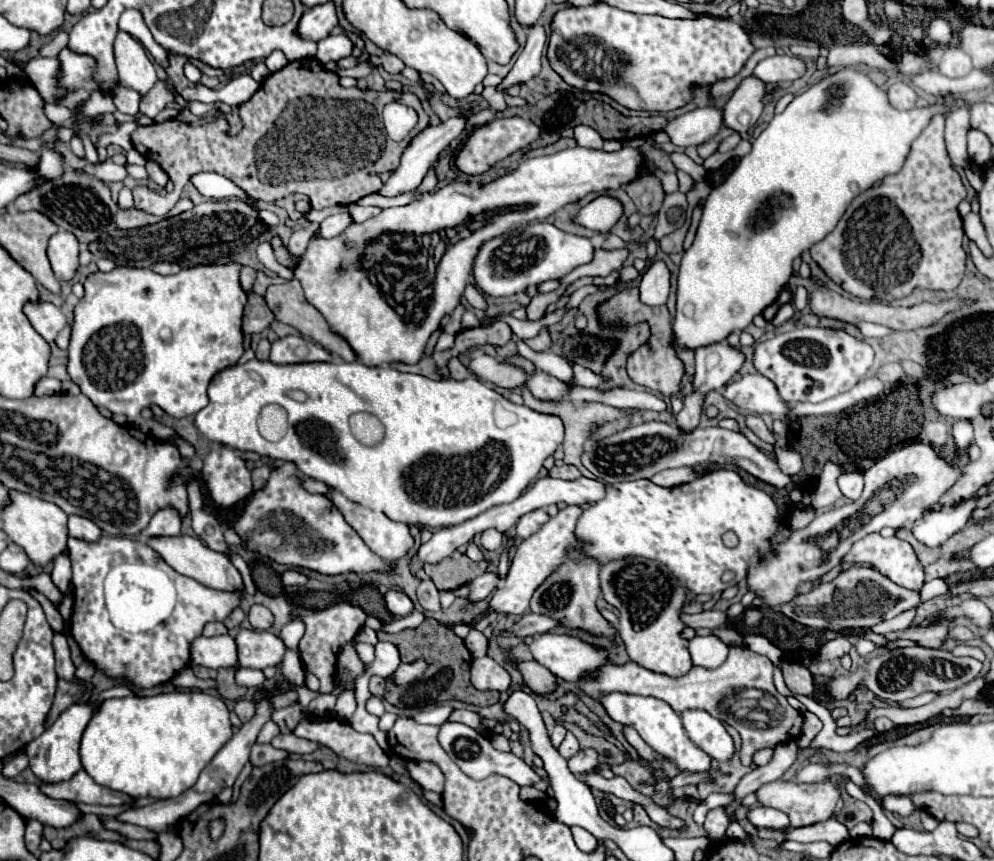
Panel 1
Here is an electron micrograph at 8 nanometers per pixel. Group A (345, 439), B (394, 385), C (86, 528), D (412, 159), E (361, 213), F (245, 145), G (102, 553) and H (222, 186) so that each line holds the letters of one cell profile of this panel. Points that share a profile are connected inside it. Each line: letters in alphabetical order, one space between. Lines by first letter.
A B
C
D
E
F
G
H

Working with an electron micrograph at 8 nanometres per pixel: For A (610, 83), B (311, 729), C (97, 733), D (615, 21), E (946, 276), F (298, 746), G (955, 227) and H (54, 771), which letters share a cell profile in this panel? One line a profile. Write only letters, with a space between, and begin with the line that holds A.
A D
B
C
E G
F
H

